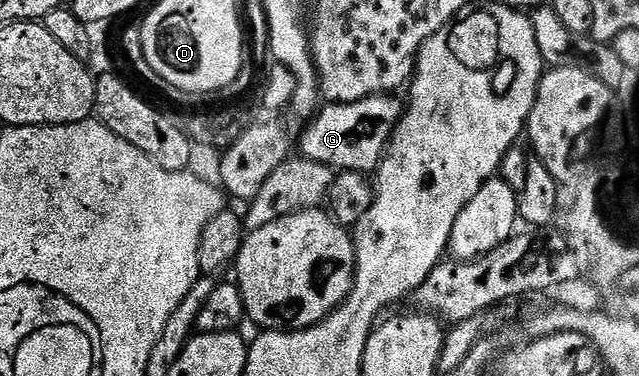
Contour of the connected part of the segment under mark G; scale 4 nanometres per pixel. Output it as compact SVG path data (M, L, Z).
M381 95L367 97L349 105L325 104L307 122L308 130L301 135L300 141L298 137L299 156L306 161L328 165L334 171L375 174L384 156L384 148L400 122L402 105L396 99L392 95Z

